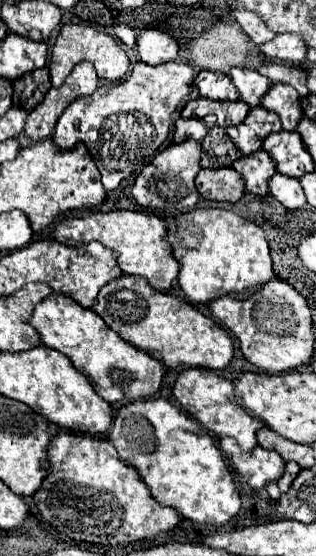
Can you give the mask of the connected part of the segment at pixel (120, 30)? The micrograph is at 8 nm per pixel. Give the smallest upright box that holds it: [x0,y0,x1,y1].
[113,25,135,47]

